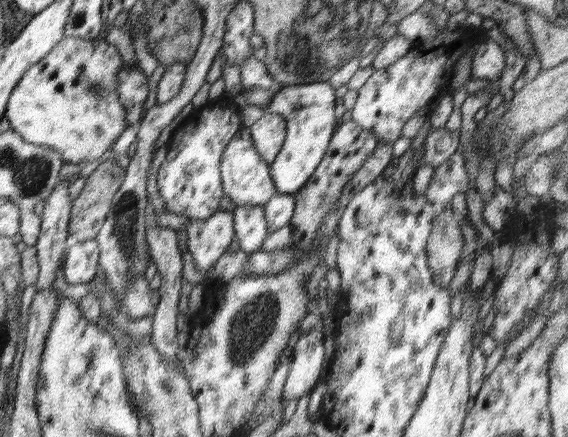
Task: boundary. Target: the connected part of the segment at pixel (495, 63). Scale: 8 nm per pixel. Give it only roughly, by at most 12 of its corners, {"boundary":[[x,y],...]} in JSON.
{"boundary":[[479,44],[473,79],[498,81],[505,68],[499,44]]}

